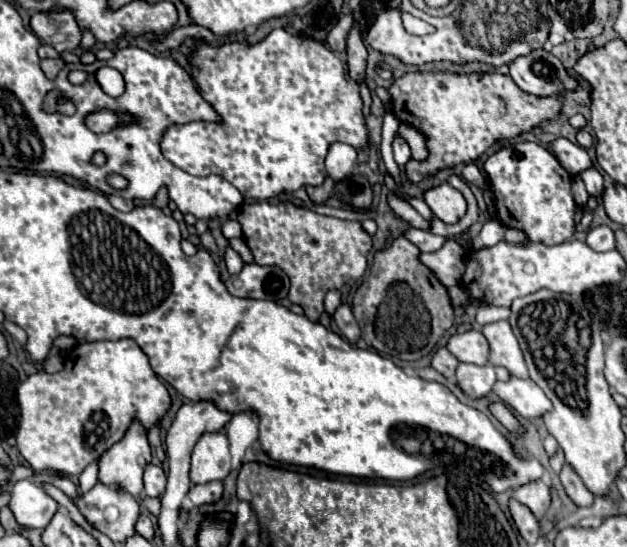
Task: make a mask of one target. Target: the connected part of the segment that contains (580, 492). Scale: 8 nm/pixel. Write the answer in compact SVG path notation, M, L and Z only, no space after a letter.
M569 464L563 466L559 478L565 488L565 494L573 500L575 506L591 506L593 504L593 500L595 500L593 494L581 484L581 478L573 472L573 468L569 468Z

